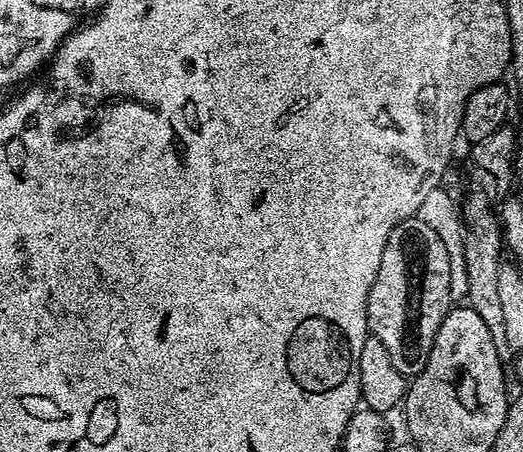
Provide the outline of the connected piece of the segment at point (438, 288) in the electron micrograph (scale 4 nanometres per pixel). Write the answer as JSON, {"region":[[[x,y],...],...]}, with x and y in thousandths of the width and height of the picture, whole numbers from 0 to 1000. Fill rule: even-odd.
{"region":[[[801,478],[761,493],[738,531],[730,584],[704,657],[704,728],[723,743],[746,779],[746,799],[776,838],[790,838],[815,814],[818,781],[826,777],[830,743],[845,708],[866,684],[860,655],[860,593],[864,577],[845,531]]]}

